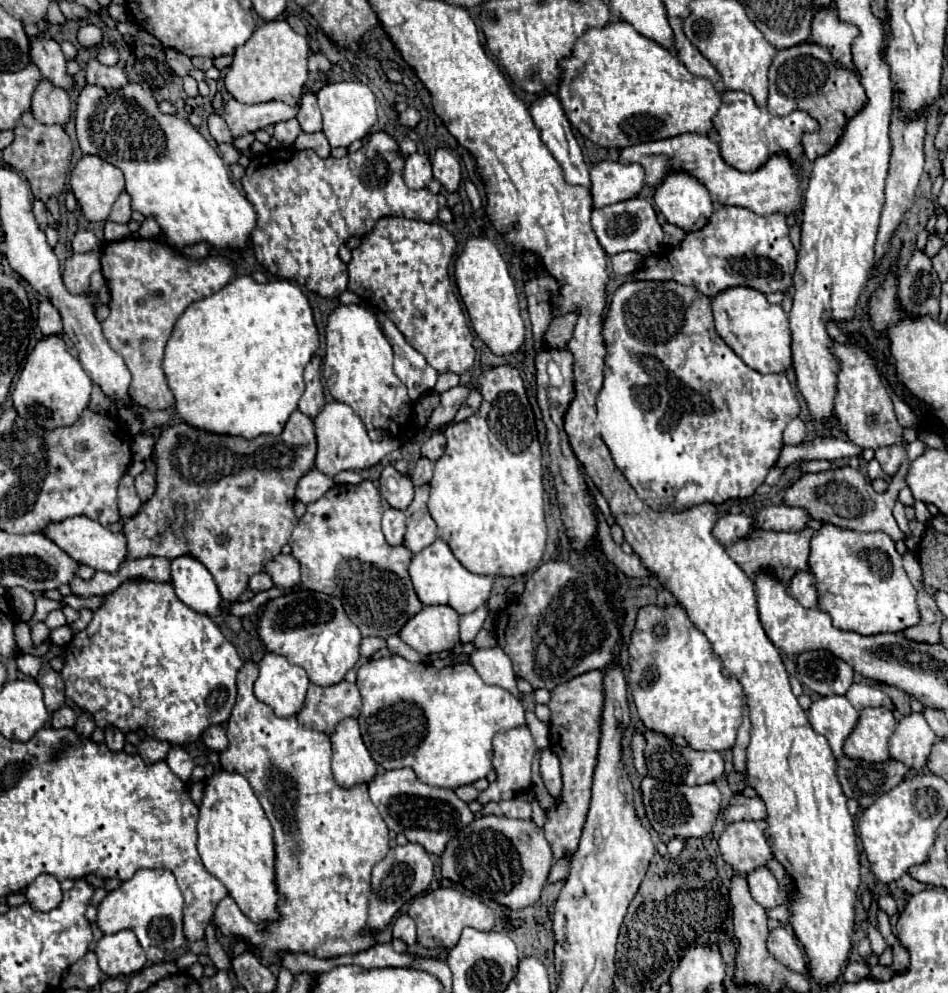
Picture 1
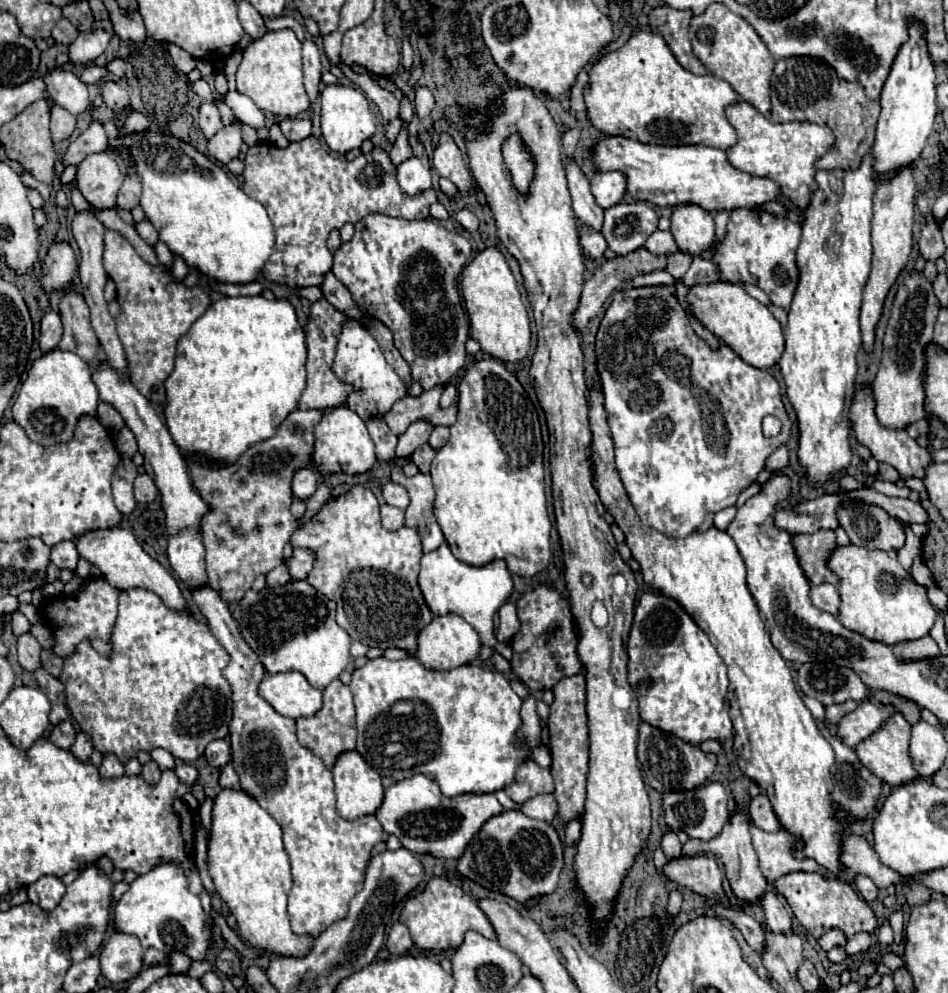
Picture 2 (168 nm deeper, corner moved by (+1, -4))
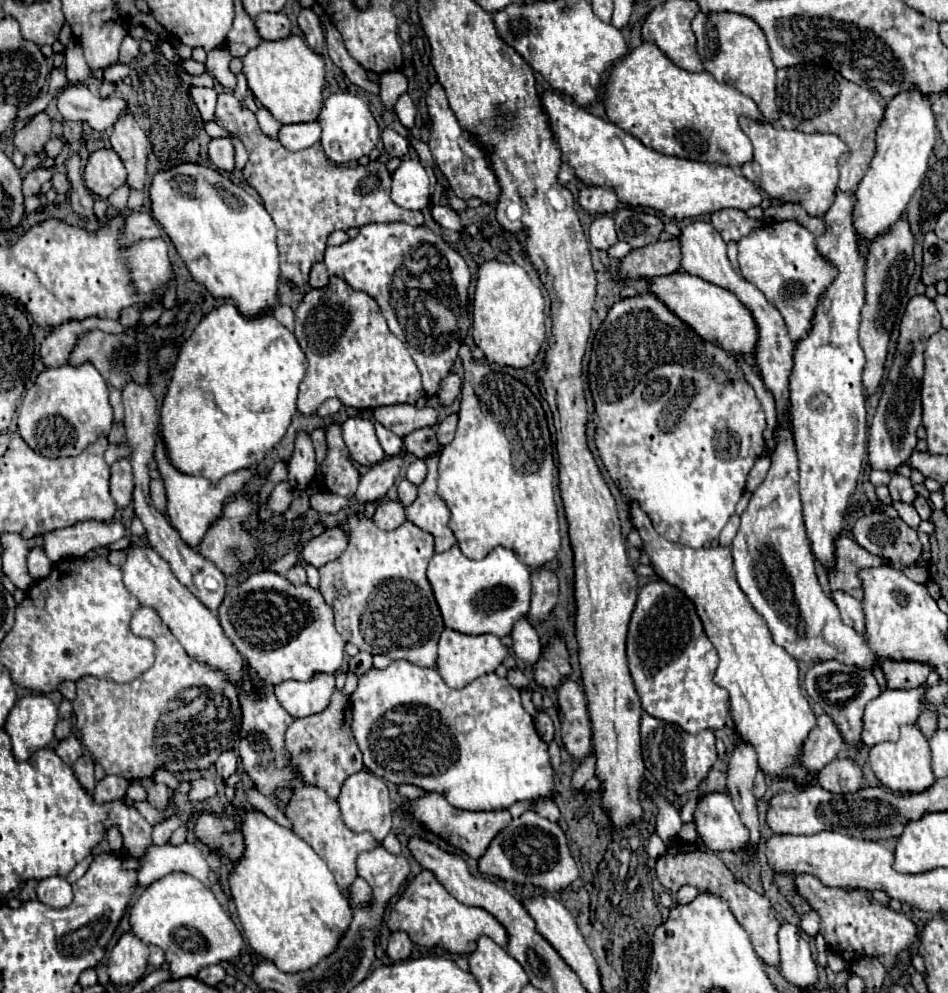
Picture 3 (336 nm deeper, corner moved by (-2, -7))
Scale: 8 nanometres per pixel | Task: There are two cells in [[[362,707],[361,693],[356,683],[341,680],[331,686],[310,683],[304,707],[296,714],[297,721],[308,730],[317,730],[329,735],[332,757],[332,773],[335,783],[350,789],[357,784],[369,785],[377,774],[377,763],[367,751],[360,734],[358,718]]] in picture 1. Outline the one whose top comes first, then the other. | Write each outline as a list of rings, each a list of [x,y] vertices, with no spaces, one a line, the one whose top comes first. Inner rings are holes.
[[[346,680],[331,686],[310,683],[304,707],[296,718],[304,728],[324,732],[330,737],[345,719],[358,719],[361,707],[361,693],[356,683]]]
[[[348,718],[336,726],[330,736],[332,773],[335,783],[342,788],[350,789],[357,784],[369,785],[377,774],[377,763],[367,751],[360,734],[358,719]]]

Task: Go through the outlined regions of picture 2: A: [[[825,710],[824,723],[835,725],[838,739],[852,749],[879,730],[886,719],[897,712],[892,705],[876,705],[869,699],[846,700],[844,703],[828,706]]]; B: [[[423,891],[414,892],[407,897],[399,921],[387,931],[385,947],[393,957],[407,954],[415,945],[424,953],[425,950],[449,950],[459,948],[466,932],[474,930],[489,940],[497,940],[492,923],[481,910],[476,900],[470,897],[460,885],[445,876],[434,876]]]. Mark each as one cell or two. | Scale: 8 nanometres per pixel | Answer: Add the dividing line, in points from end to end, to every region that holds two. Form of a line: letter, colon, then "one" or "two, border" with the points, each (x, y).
A: two, border (863, 702), (852, 711), (846, 713), (834, 724)
B: two, border (399, 921), (407, 927), (414, 944)

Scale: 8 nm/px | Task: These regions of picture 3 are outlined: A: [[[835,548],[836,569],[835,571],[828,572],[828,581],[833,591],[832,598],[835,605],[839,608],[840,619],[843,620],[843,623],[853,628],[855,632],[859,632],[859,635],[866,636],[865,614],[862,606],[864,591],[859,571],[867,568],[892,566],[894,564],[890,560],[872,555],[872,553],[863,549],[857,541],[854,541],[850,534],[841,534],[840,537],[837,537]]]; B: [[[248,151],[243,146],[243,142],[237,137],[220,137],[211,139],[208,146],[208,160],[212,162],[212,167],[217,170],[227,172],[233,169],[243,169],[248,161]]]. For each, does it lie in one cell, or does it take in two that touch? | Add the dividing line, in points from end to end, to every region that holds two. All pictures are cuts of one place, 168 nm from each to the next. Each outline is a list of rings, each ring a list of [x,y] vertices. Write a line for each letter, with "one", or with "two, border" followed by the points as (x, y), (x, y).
A: two, border (833, 592), (835, 590), (842, 590), (861, 602)
B: two, border (230, 139), (230, 143), (233, 146), (234, 168)

